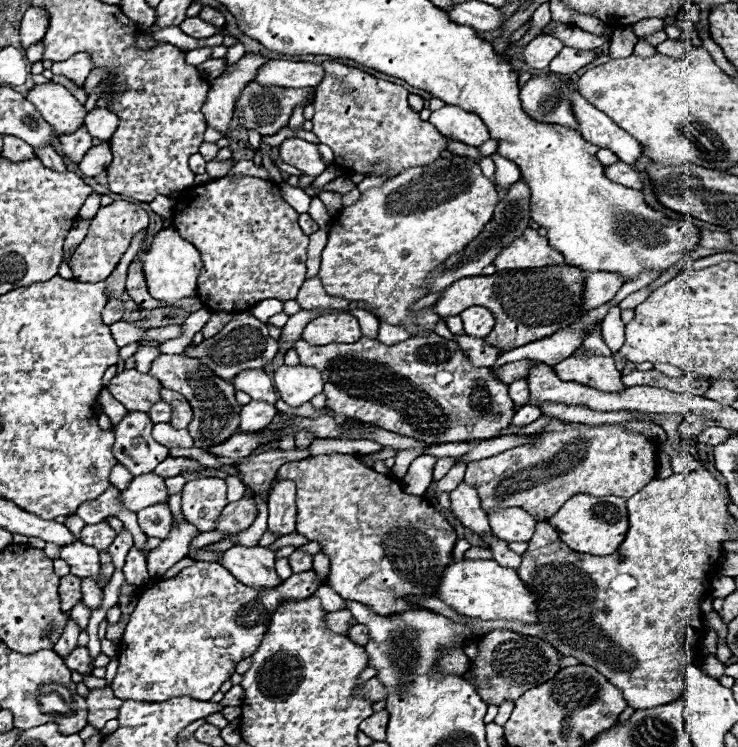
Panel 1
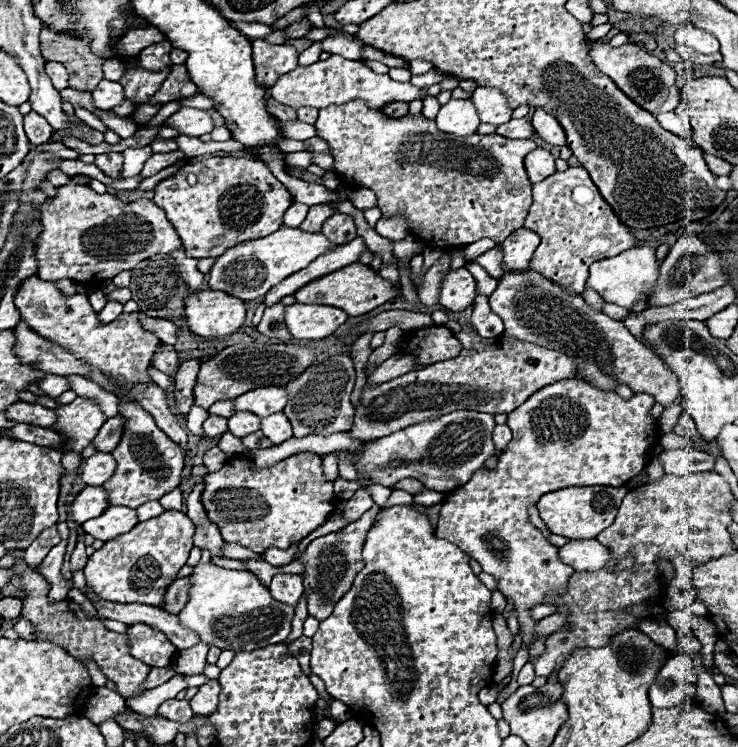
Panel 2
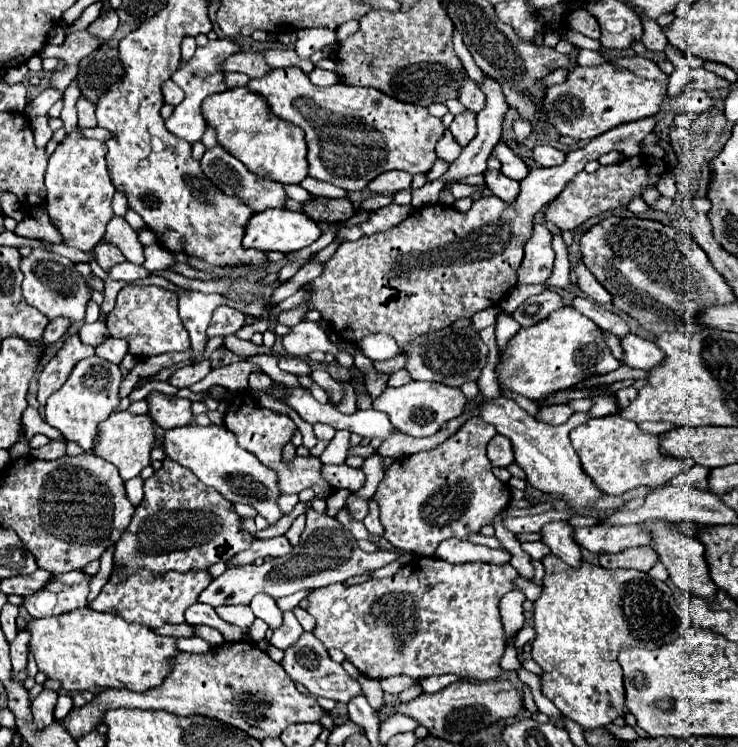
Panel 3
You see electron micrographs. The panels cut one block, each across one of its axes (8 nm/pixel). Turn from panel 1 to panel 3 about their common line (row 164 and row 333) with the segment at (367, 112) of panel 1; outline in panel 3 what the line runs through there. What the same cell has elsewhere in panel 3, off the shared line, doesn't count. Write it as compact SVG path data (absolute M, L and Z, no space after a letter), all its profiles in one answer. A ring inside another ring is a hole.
M684 88L684 92L678 98L664 98L660 114L652 118L644 118L638 122L628 122L622 126L616 126L604 136L596 136L590 140L584 148L578 148L566 156L566 162L562 166L552 166L552 168L536 168L532 170L522 182L520 182L520 196L512 200L512 204L504 204L498 196L484 196L474 200L472 208L468 212L458 212L456 208L450 206L422 206L414 210L404 222L394 226L392 230L386 232L376 232L372 236L364 236L356 242L342 242L336 254L324 264L324 272L312 280L314 292L310 294L310 306L322 312L322 318L326 318L332 324L332 330L340 334L342 340L346 342L360 342L368 334L384 332L390 334L398 346L402 348L416 336L442 330L448 324L454 324L458 318L472 318L476 312L496 306L508 292L510 288L518 282L516 270L522 264L524 258L524 244L532 236L532 226L534 226L534 216L554 200L564 190L564 184L572 180L578 172L584 170L586 162L598 160L602 154L618 150L626 158L638 156L640 142L644 136L648 136L654 128L654 124L666 114L666 112L694 112L702 114L712 106L712 98L708 92L702 90L690 90Z

